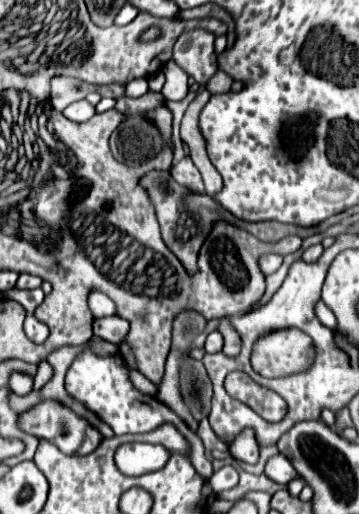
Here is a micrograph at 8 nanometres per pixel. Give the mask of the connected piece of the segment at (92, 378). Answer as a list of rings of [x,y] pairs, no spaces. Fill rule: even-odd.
[[[86,348],[84,352],[80,352],[74,358],[72,366],[68,368],[66,390],[70,392],[72,398],[80,400],[80,404],[84,404],[90,412],[94,412],[102,422],[106,422],[118,436],[120,434],[152,432],[154,428],[158,428],[160,424],[166,424],[166,422],[176,424],[176,428],[180,428],[180,432],[184,432],[184,436],[188,436],[188,440],[192,444],[192,466],[196,468],[196,472],[204,480],[208,480],[212,476],[214,468],[212,468],[210,458],[204,452],[204,444],[202,444],[200,436],[194,430],[190,430],[188,424],[180,416],[176,416],[176,412],[172,412],[168,406],[160,404],[160,400],[156,400],[154,396],[142,394],[140,390],[134,388],[134,384],[130,380],[130,368],[120,354],[102,356],[102,354],[94,352],[92,348]]]

